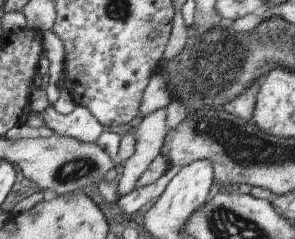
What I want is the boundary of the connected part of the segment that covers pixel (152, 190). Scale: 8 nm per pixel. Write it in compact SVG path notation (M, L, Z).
M171 164L167 171L155 182L143 188L134 189L128 194L122 195L118 200L118 208L123 216L130 216L136 210L140 210L146 202L156 200L165 190L166 185L178 174L183 166Z

